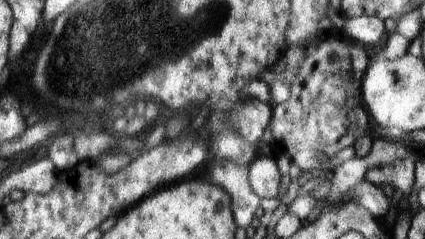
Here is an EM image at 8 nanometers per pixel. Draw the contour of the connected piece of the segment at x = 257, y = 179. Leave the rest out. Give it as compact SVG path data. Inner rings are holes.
M256 158L249 164L248 176L252 190L261 199L279 198L281 174L276 159Z

